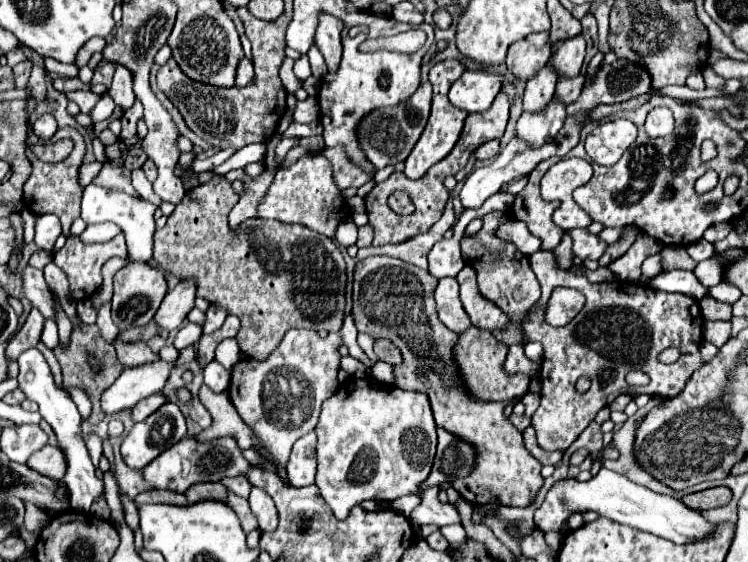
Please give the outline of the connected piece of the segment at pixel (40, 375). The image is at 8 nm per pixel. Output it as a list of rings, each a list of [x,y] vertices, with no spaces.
[[[38,348],[26,350],[18,356],[18,364],[20,364],[20,374],[18,374],[18,382],[20,382],[20,390],[26,394],[28,400],[34,400],[40,406],[40,416],[52,426],[56,440],[58,440],[58,448],[64,452],[66,456],[66,474],[64,474],[64,484],[70,490],[70,508],[78,510],[78,512],[88,512],[94,498],[98,498],[102,494],[102,480],[98,480],[96,468],[88,456],[82,432],[80,432],[80,424],[82,418],[78,414],[76,404],[70,400],[68,392],[64,388],[56,388],[50,366],[46,362],[46,358],[42,356],[42,352]]]

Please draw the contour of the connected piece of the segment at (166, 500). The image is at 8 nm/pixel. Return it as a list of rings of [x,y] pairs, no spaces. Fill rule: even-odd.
[[[152,490],[152,492],[142,492],[134,498],[134,502],[140,504],[174,504],[174,506],[186,506],[188,500],[180,492],[172,490]]]

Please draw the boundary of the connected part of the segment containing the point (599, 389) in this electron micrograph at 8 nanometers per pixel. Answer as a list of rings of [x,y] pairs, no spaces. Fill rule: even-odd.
[[[552,252],[532,254],[530,266],[540,282],[542,296],[528,312],[522,326],[524,342],[542,342],[544,346],[540,372],[542,402],[532,416],[540,448],[566,452],[580,432],[596,418],[598,410],[612,404],[620,394],[650,394],[658,398],[680,394],[688,378],[704,364],[698,350],[702,342],[702,314],[694,298],[654,292],[640,284],[630,284],[630,288],[626,288],[620,280],[592,284],[582,272],[574,274],[572,270],[562,270]],[[564,286],[580,290],[586,296],[586,306],[568,326],[554,328],[544,320],[546,298],[550,298],[554,288]],[[670,346],[682,348],[682,358],[676,364],[660,364],[660,352]],[[630,370],[648,374],[650,382],[646,386],[628,386],[626,374]],[[580,376],[592,378],[592,386],[584,394],[576,390],[576,380]]]

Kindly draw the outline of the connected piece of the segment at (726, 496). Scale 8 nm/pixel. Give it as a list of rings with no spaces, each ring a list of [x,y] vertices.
[[[724,486],[720,488],[710,488],[710,490],[704,490],[704,492],[696,492],[696,494],[686,494],[682,496],[682,502],[684,506],[692,508],[692,510],[710,510],[710,508],[718,508],[718,506],[726,506],[732,498],[732,492]]]

